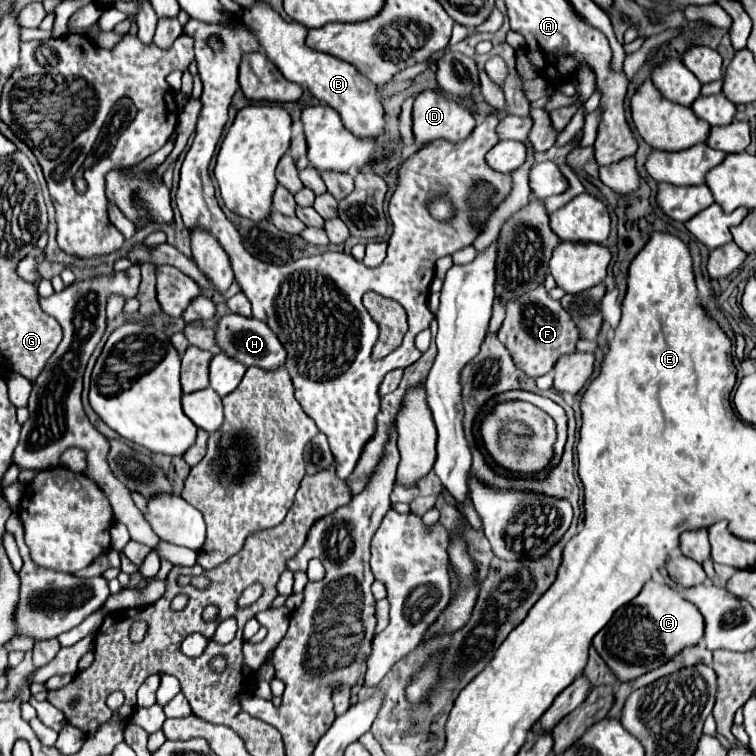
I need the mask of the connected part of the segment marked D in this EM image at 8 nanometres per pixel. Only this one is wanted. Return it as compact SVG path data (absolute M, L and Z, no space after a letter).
M423 91L413 105L415 147L425 147L437 139L461 141L475 127L475 117L461 101L449 99L441 91Z

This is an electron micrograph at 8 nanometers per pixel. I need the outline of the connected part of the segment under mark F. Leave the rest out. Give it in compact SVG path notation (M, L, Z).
M539 285L533 293L525 293L521 301L511 301L507 305L507 315L497 337L509 349L517 369L529 377L549 373L561 355L575 353L575 343L579 341L577 327L571 321L569 313L561 307L559 301L549 297L543 285Z

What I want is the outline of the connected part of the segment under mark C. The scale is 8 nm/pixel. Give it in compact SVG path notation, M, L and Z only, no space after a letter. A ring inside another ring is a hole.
M647 581L641 593L629 605L617 609L609 625L597 633L593 647L621 681L631 681L649 669L657 669L657 665L663 665L681 649L697 645L701 637L703 615L669 585Z

